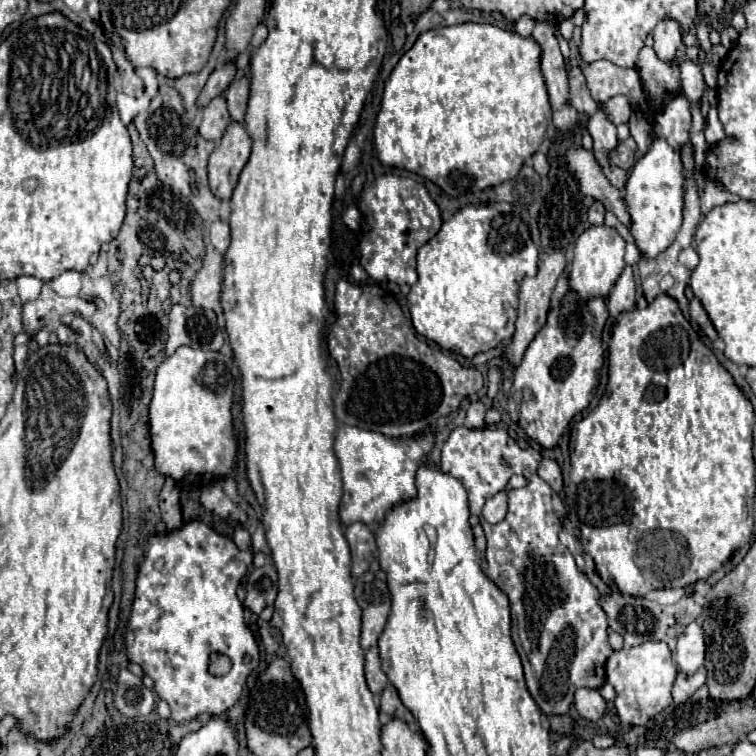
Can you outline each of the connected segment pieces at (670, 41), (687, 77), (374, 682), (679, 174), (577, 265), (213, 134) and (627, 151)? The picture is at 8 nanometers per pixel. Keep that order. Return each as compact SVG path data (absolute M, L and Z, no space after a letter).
M665 18L663 22L657 22L655 30L653 30L653 50L657 52L657 56L663 60L663 62L671 62L681 46L681 26L679 22L671 20L671 18Z
M683 60L679 64L683 92L687 94L687 98L691 102L699 100L703 96L703 90L705 90L705 80L703 80L701 68L703 68L703 64L701 62L693 62L693 60Z
M371 648L365 652L365 678L369 684L369 690L379 696L381 690L389 684L385 672L381 670L381 660L379 660L379 650Z
M655 138L647 154L637 160L629 174L623 202L631 218L629 232L633 234L633 240L641 250L643 258L655 258L655 254L661 254L667 246L671 246L675 234L681 228L683 164L681 156L665 140Z
M605 224L591 226L579 236L573 252L575 254L573 254L571 270L569 270L569 290L575 292L583 300L607 296L611 286L617 282L617 278L621 276L621 272L625 268L625 262L623 262L625 240L613 228L607 228Z
M217 96L209 102L207 108L203 108L203 120L199 126L199 134L207 140L219 142L229 122L231 122L231 116L227 110L227 100L225 96Z
M631 138L619 142L615 152L611 152L611 164L629 170L635 164L635 148L637 146L635 146L635 142Z

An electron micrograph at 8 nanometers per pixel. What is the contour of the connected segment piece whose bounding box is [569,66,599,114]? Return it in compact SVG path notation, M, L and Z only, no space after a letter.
M571 66L569 70L569 90L571 90L571 104L579 114L595 114L599 104L591 98L579 66Z

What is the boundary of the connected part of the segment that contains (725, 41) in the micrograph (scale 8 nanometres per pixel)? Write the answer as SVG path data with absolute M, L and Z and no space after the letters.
M726 26L720 32L720 37L723 46L725 46L728 50L731 50L736 44L739 33L732 26Z

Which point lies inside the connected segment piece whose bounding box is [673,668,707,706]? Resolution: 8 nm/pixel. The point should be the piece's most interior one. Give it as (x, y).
(685, 686)

